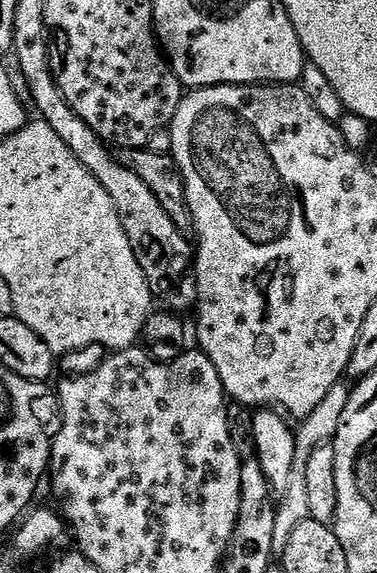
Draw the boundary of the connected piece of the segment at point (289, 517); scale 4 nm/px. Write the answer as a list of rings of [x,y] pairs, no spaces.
[[[341,381],[322,397],[318,405],[314,405],[314,411],[307,415],[299,424],[296,431],[296,456],[294,457],[294,473],[290,477],[290,485],[279,496],[276,503],[276,520],[274,521],[274,552],[283,553],[286,549],[286,541],[290,541],[290,533],[294,528],[306,521],[310,509],[310,497],[306,494],[306,469],[312,459],[312,454],[324,443],[331,443],[338,433],[338,421],[342,421],[342,412],[346,410],[346,401],[350,387],[347,382]]]

